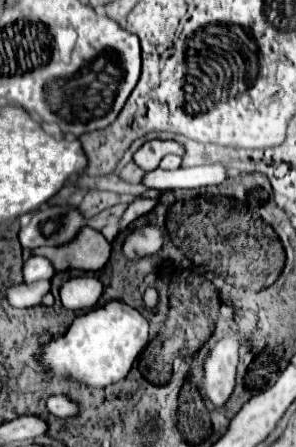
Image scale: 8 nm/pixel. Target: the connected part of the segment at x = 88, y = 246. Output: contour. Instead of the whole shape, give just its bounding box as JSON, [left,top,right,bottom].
[31,226,111,272]

